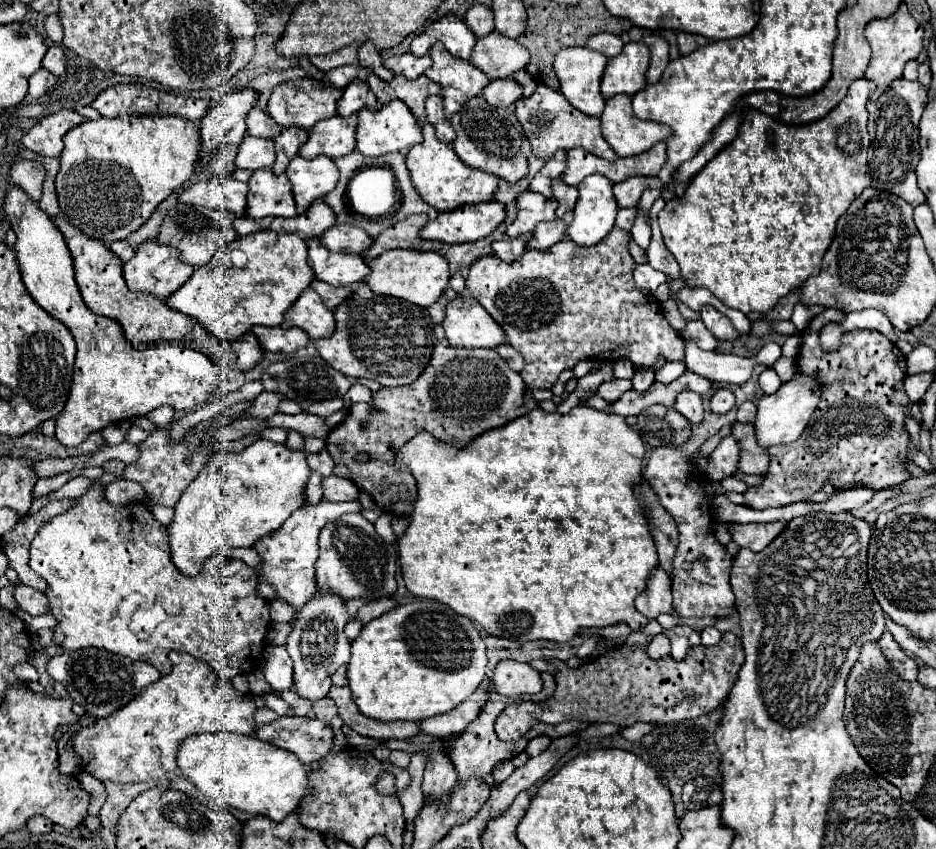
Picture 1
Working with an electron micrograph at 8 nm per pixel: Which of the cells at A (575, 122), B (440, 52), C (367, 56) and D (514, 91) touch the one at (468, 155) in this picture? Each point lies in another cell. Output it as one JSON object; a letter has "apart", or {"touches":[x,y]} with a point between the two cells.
{"A":{"touches":[519,122]},"B":{"touches":[464,105]},"C":"apart","D":{"touches":[493,105]}}

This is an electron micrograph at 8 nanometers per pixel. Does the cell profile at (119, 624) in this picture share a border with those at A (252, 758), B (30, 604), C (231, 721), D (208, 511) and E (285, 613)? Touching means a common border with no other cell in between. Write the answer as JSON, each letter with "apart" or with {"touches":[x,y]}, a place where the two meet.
{"A":"apart","B":{"touches":[48,601]},"C":{"touches":[195,658]},"D":{"touches":[175,565]},"E":{"touches":[269,613]}}

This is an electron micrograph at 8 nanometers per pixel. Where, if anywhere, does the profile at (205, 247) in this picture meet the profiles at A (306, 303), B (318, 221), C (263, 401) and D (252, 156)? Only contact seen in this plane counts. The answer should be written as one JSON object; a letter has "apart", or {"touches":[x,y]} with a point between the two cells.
{"A":"apart","B":"apart","C":"apart","D":"apart"}

